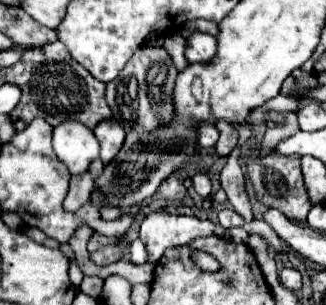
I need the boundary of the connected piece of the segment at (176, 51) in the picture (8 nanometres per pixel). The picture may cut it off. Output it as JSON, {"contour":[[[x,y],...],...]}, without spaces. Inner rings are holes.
{"contour":[[[176,34],[174,38],[166,38],[164,46],[170,50],[170,56],[172,56],[176,68],[184,70],[188,66],[188,60],[184,58],[184,38],[180,34]]]}

